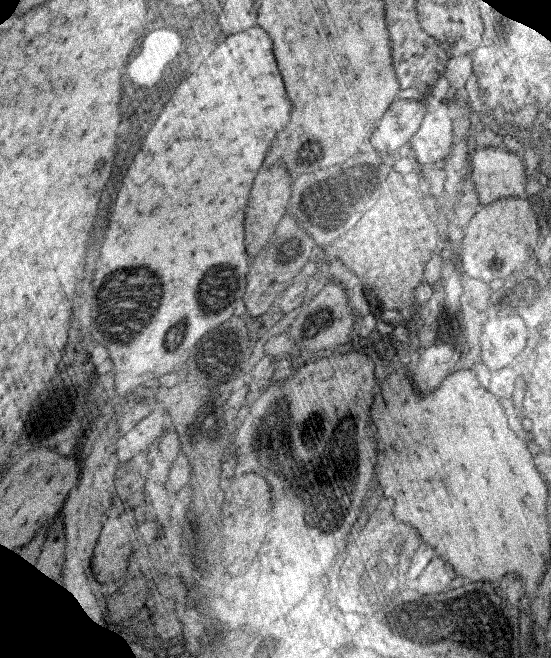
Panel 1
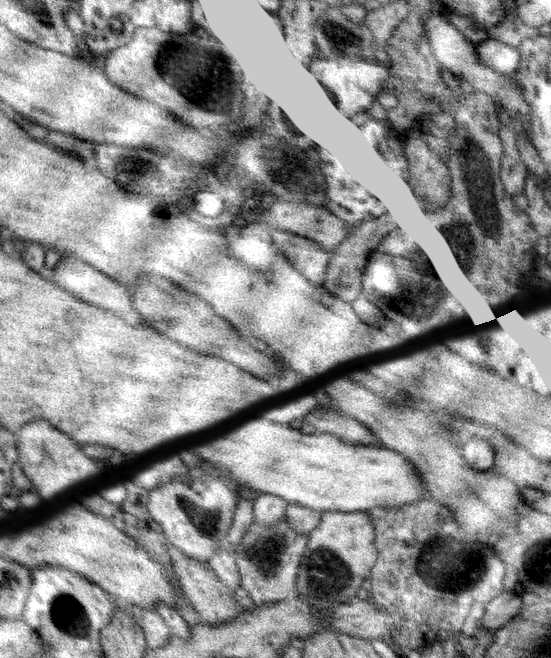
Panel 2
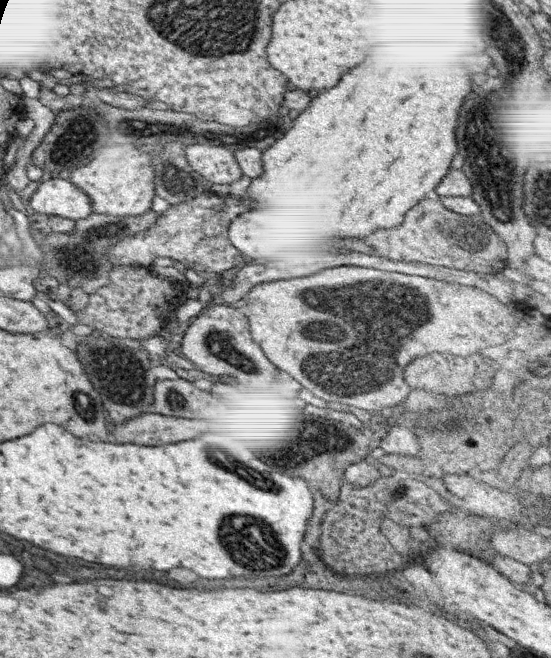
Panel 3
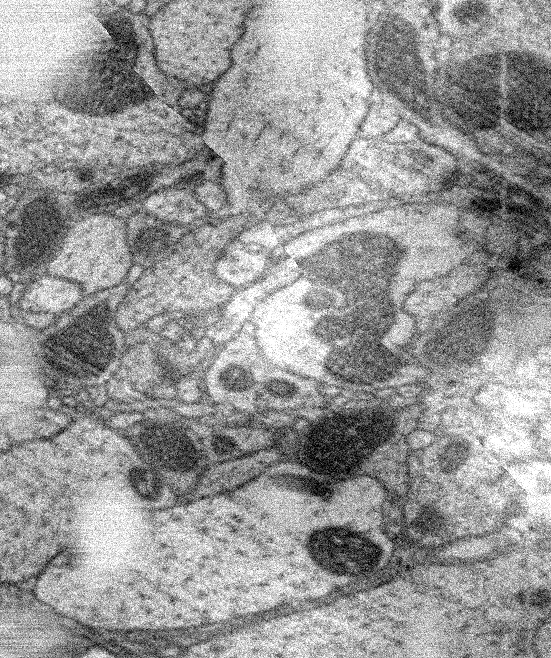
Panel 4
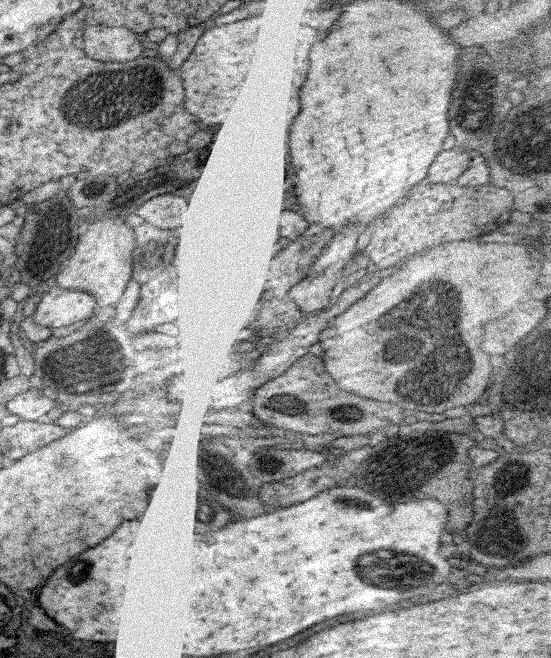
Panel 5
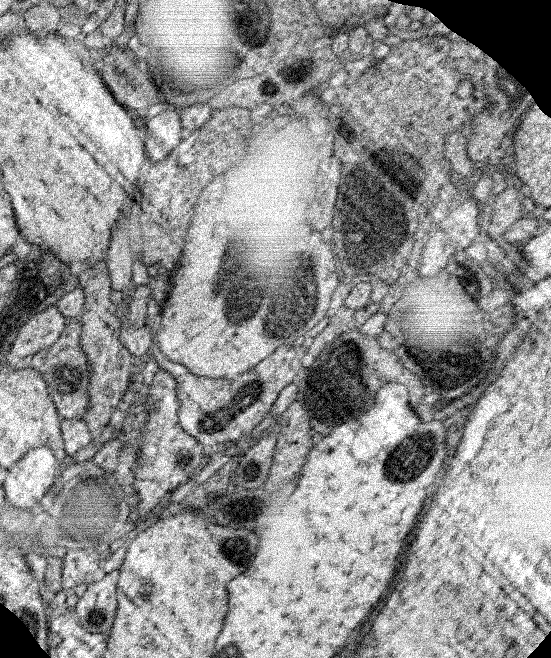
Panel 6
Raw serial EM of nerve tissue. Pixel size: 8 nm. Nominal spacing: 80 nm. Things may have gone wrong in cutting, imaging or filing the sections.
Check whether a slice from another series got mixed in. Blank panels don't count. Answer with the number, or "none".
2

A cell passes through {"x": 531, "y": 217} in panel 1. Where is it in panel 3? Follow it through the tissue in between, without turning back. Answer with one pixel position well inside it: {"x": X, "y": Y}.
{"x": 119, "y": 180}

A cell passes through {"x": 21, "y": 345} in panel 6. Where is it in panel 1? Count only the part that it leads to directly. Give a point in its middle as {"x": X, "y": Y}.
{"x": 502, "y": 338}

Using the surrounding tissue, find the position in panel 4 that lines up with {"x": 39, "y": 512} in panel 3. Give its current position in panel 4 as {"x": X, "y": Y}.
{"x": 134, "y": 599}

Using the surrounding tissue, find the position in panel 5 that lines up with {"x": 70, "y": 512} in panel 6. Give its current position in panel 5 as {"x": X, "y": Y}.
{"x": 73, "y": 356}

